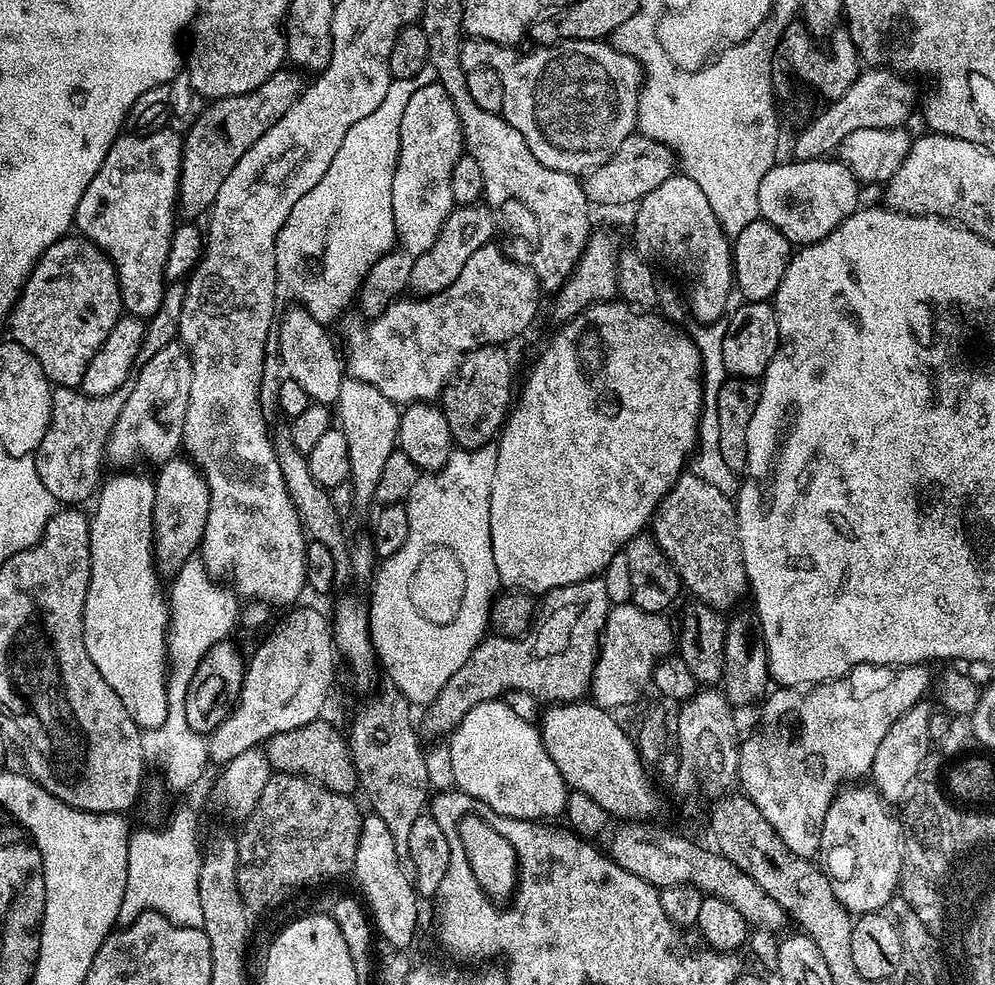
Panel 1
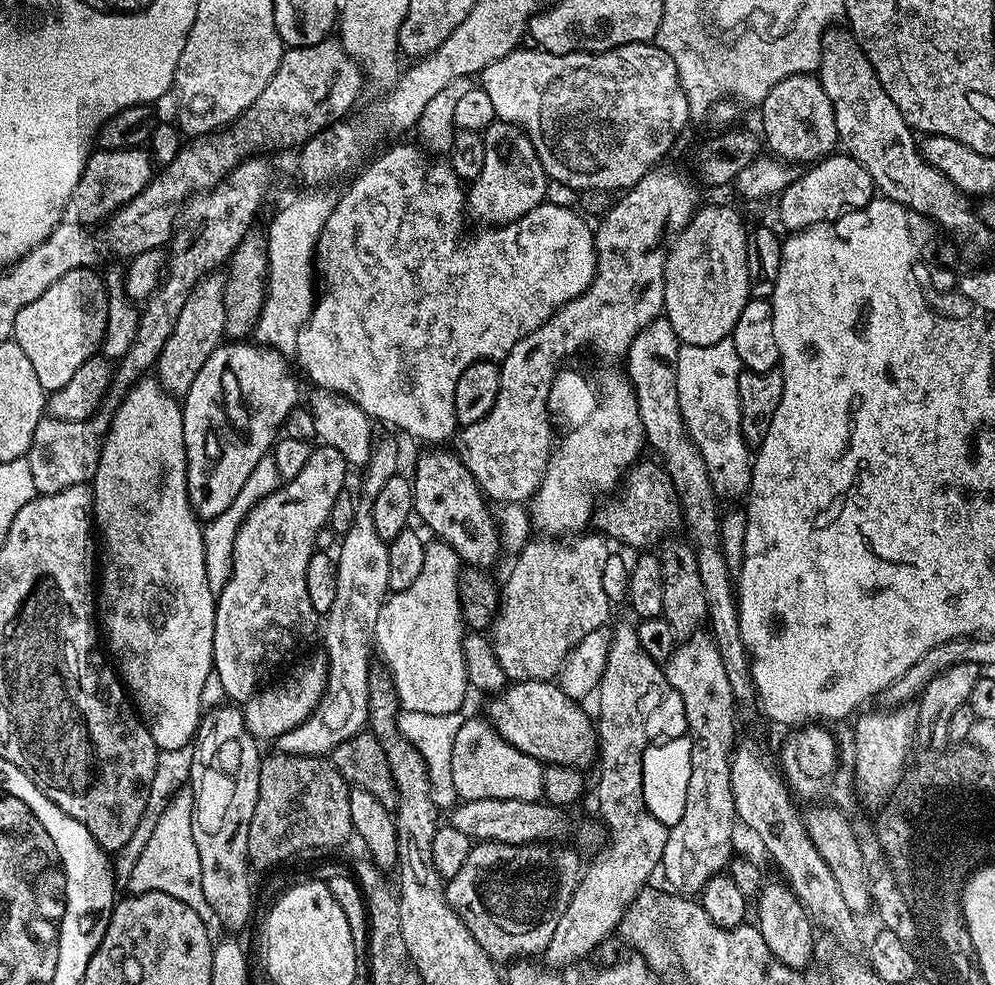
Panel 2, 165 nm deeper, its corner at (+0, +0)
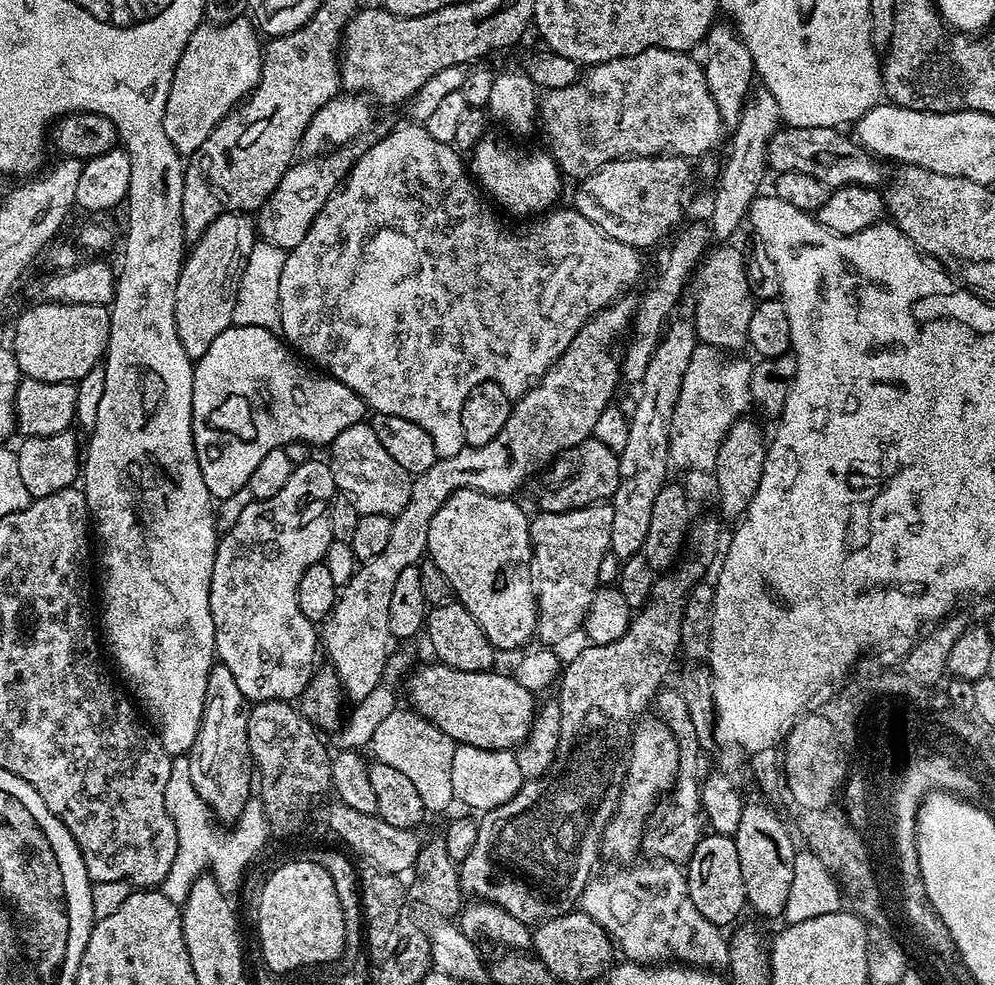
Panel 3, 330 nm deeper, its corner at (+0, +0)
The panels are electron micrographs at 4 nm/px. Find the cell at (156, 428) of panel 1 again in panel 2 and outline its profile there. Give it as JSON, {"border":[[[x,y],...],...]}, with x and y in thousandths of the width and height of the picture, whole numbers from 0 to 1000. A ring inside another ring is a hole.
{"border":[[[210,278],[199,286],[199,290],[195,290],[187,303],[187,311],[183,311],[183,319],[179,319],[175,337],[167,343],[167,351],[163,351],[163,359],[157,365],[156,385],[160,386],[166,398],[178,404],[189,399],[195,384],[199,384],[199,376],[207,372],[207,363],[211,363],[226,344],[225,286],[224,279]]]}

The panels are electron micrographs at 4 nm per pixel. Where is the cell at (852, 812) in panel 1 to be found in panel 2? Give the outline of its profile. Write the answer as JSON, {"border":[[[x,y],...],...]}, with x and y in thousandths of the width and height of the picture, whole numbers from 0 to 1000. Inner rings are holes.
{"border":[[[910,713],[889,720],[889,723],[865,722],[856,736],[860,750],[859,807],[872,816],[882,811],[884,814],[890,813],[902,798],[903,790],[915,771],[913,758],[919,752],[921,734],[925,728],[925,716],[921,713]]]}

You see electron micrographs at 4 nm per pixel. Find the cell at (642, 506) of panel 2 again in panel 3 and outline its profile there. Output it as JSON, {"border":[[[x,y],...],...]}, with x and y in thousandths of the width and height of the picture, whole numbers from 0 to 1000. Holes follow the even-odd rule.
{"border":[[[600,445],[586,447],[581,453],[560,463],[550,476],[538,484],[539,516],[544,520],[572,520],[594,512],[614,509],[623,489],[622,462]]]}

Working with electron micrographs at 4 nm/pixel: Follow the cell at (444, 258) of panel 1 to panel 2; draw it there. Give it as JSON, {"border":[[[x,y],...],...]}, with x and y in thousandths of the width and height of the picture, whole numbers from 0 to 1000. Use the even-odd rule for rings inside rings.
{"border":[[[499,122],[485,135],[487,160],[484,175],[473,184],[468,195],[468,215],[479,223],[482,229],[502,229],[533,217],[548,206],[553,180],[545,169],[531,137],[519,126]]]}

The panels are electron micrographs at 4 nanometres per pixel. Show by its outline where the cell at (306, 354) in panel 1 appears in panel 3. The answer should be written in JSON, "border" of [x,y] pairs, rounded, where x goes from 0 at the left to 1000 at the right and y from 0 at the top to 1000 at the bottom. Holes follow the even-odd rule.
{"border":[[[362,427],[344,437],[332,452],[330,468],[339,496],[356,510],[363,523],[397,525],[412,506],[414,483],[394,466],[370,428]]]}

